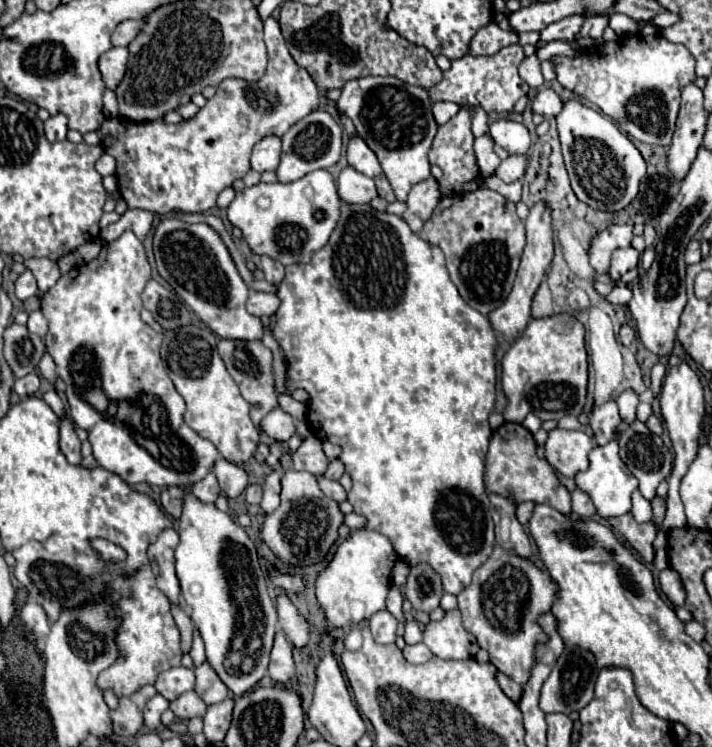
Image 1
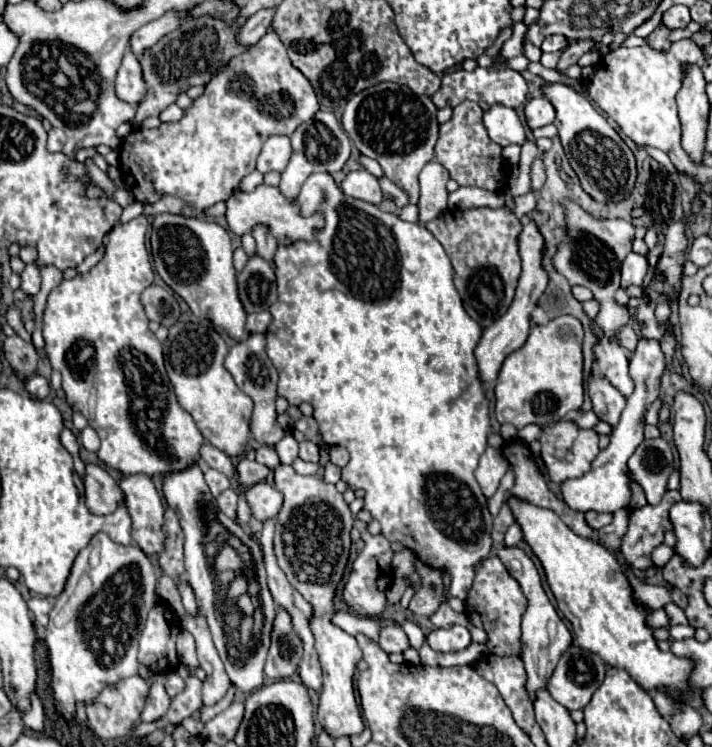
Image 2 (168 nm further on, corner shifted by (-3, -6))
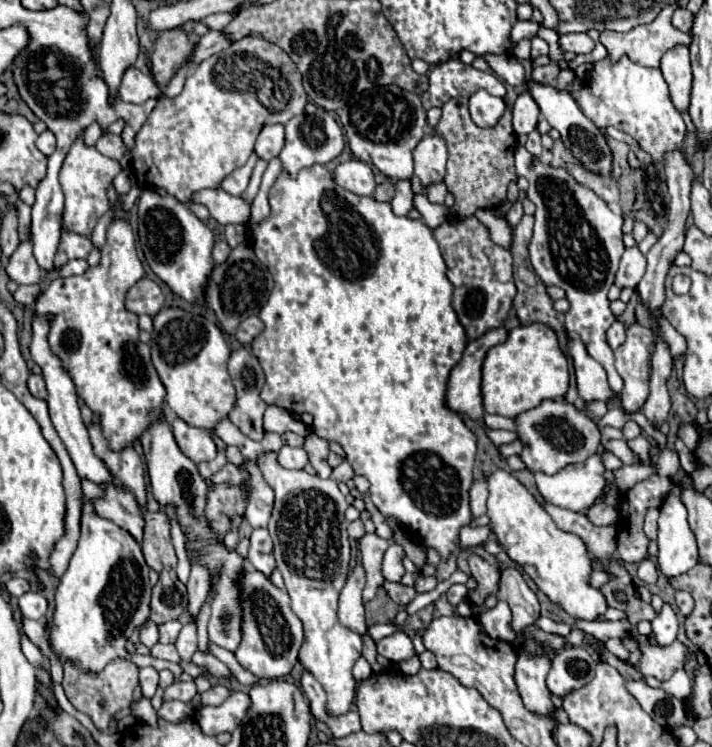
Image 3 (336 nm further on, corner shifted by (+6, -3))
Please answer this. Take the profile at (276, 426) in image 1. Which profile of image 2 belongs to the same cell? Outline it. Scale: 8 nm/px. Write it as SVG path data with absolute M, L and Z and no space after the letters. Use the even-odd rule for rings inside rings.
M292 432L284 434L284 438L276 444L276 452L278 452L282 464L292 464L292 460L298 456L298 442L292 436Z

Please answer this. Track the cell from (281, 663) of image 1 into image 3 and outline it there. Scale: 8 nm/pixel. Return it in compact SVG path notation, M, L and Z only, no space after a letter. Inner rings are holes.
M245 567L237 579L241 591L241 645L235 651L239 665L261 679L281 679L291 673L297 663L297 653L303 641L303 625L291 611L291 601L285 589L277 589L269 577L257 573L253 567Z

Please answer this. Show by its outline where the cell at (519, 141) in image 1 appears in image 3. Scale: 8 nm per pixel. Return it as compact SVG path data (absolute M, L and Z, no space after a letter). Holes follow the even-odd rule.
M479 89L469 97L469 111L475 125L493 127L505 111L505 101L501 97L487 93L485 89Z

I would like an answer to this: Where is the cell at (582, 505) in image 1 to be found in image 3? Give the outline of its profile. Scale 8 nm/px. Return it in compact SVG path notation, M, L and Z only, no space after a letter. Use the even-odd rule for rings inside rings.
M597 503L587 511L587 517L595 525L617 525L619 511L615 507L605 505L605 503Z

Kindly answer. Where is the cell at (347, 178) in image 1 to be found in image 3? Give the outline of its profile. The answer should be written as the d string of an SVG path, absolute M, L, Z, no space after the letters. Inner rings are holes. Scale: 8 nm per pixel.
M359 159L341 163L335 169L335 181L337 181L337 185L341 185L343 189L347 189L355 195L371 195L377 187L371 165L365 161L359 161Z

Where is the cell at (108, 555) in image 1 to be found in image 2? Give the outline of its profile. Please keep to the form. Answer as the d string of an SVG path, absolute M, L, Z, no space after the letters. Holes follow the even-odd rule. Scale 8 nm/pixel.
M98 532L90 544L78 554L64 592L56 598L46 628L46 646L52 668L52 692L56 706L66 722L76 718L76 704L94 704L98 692L124 676L138 674L138 638L150 608L156 604L156 566L138 546L122 546Z

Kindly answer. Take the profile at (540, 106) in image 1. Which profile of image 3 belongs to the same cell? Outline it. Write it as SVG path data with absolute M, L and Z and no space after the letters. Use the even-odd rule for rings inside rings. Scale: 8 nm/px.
M521 93L513 103L513 129L517 135L531 133L539 121L539 107L529 93Z

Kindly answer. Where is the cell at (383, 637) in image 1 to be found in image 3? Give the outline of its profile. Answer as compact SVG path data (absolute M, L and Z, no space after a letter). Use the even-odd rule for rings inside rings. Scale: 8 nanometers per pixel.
M399 631L399 633L379 641L377 653L393 663L401 663L401 661L411 659L415 655L415 649L413 649L413 641L407 637L407 633Z

